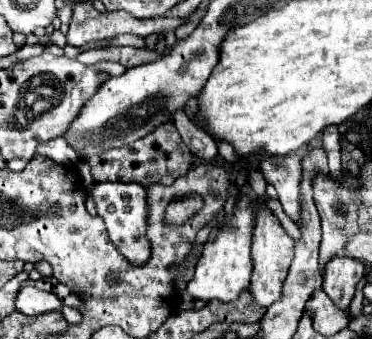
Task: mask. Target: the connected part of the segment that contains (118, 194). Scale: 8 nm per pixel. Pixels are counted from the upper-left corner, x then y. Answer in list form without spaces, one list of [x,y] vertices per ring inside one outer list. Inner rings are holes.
[[[96,183],[92,187],[98,215],[104,219],[110,239],[132,263],[146,263],[150,259],[150,241],[146,239],[146,193],[138,183]]]

